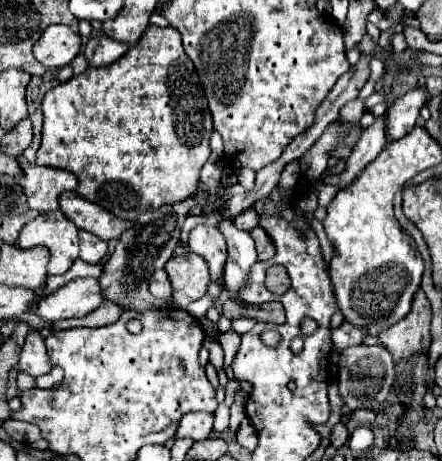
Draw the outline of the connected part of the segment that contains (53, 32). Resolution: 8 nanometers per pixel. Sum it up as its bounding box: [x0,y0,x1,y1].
[34,26,80,68]

